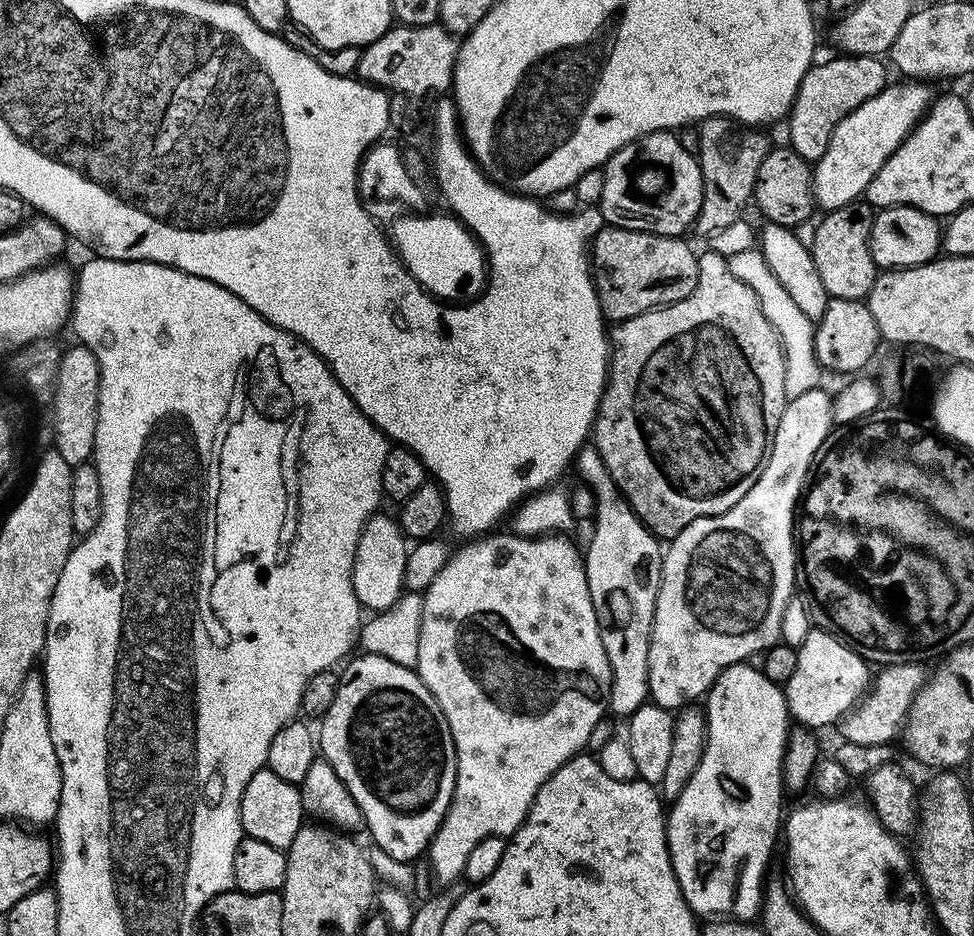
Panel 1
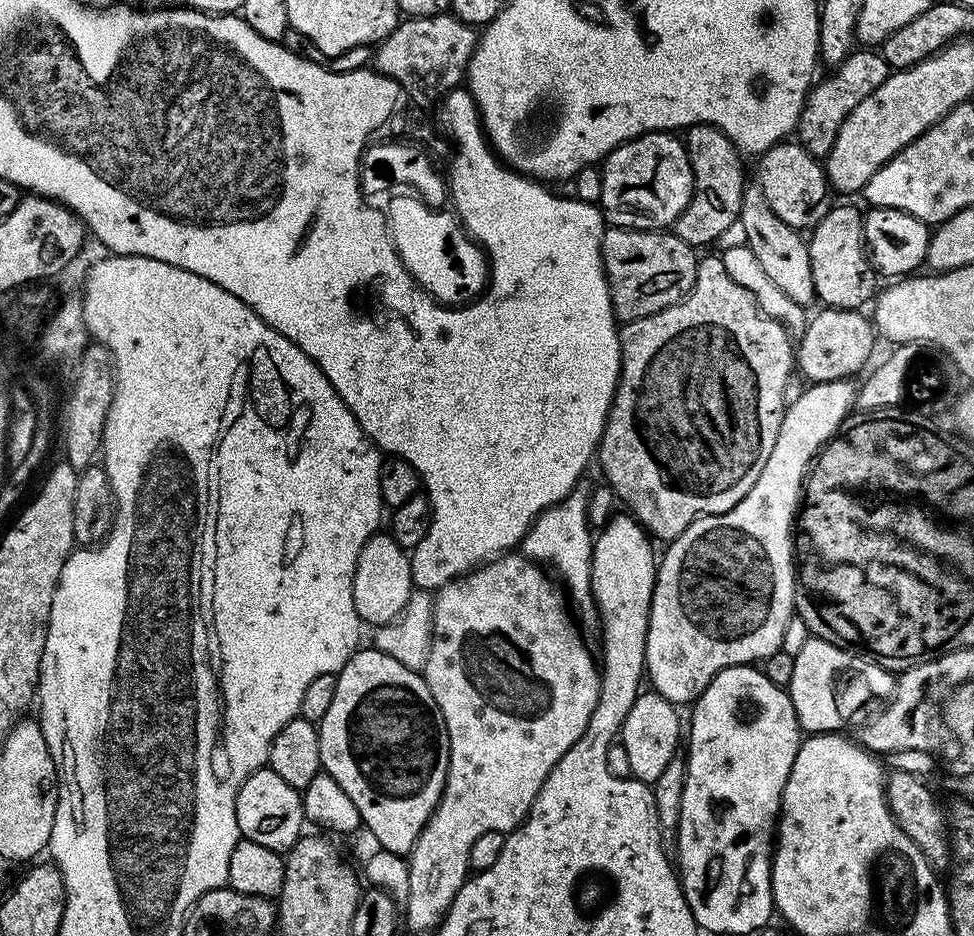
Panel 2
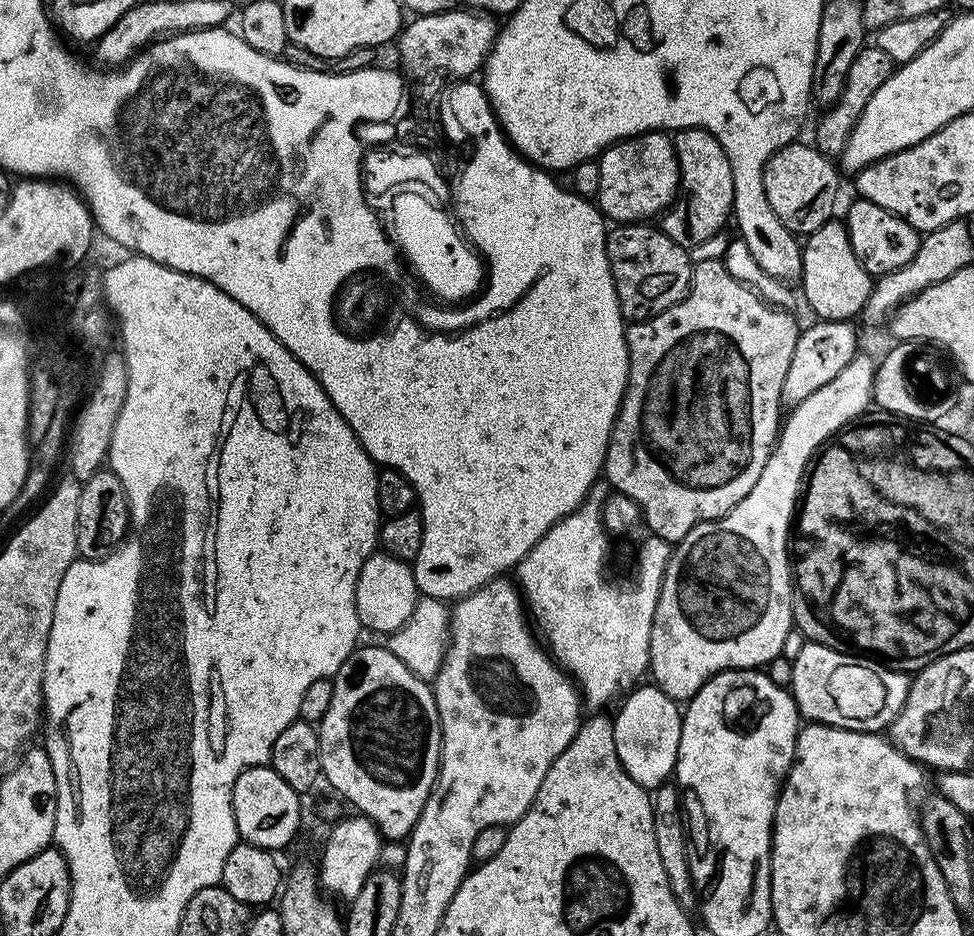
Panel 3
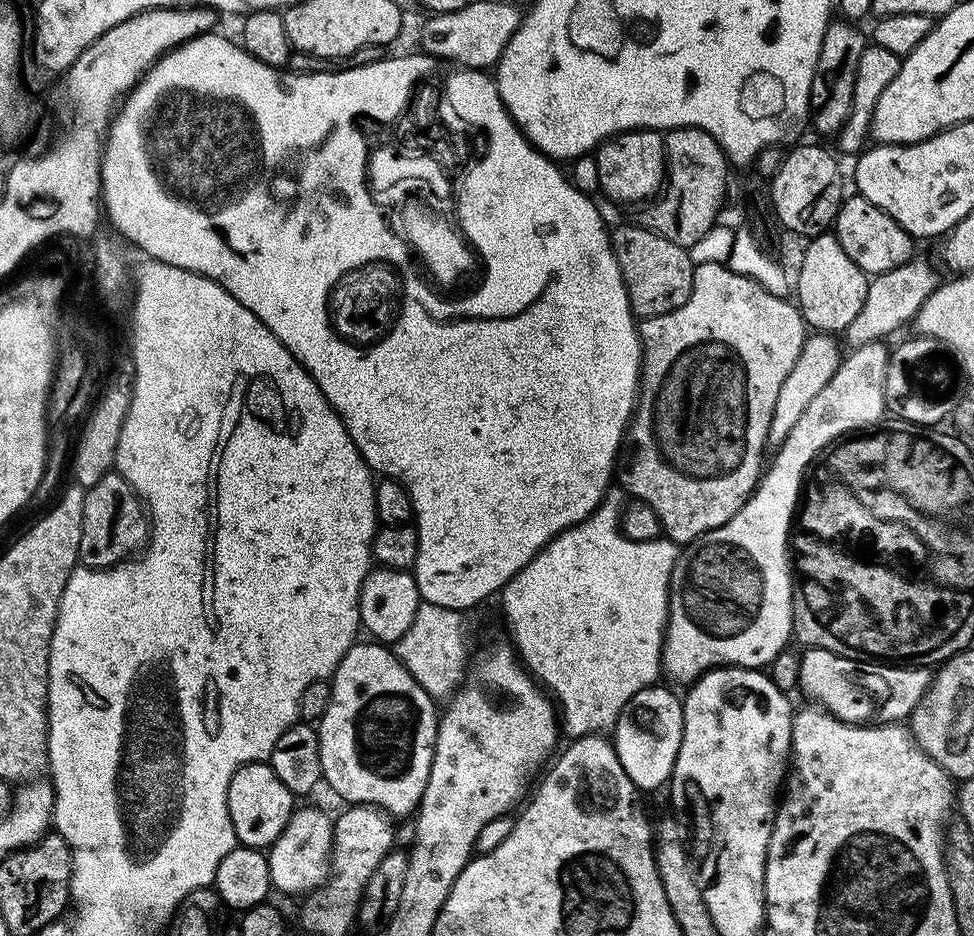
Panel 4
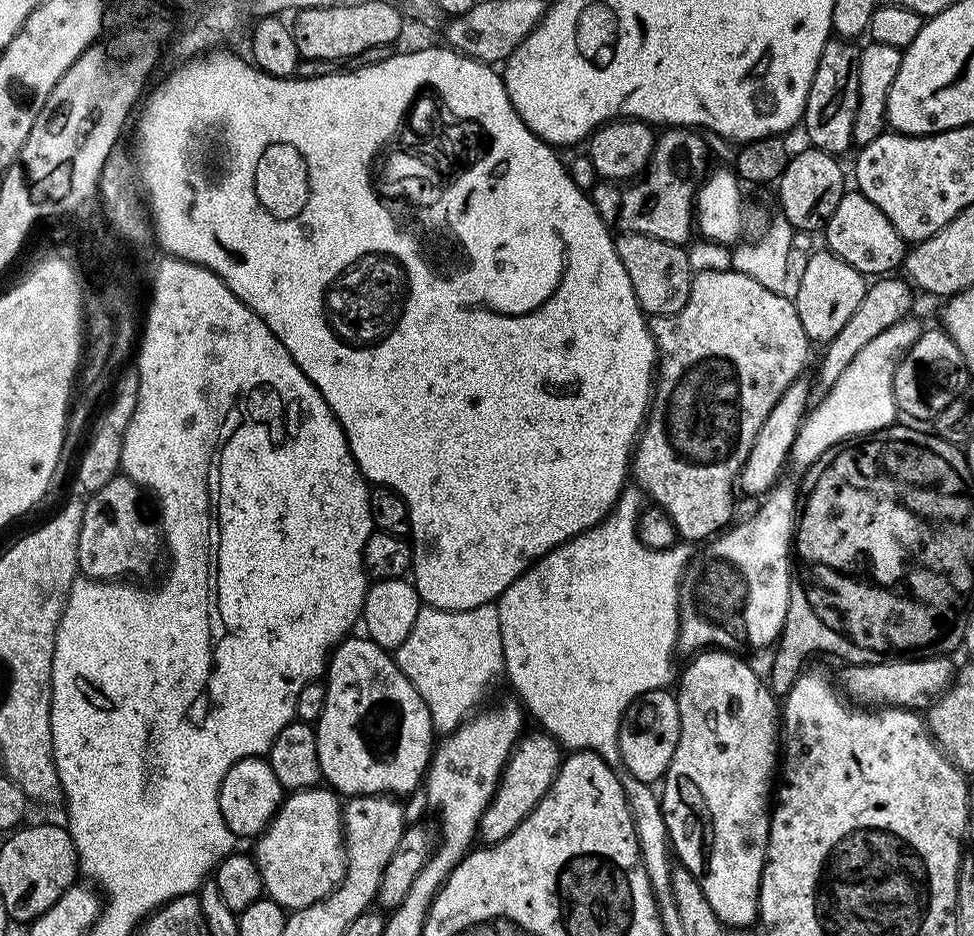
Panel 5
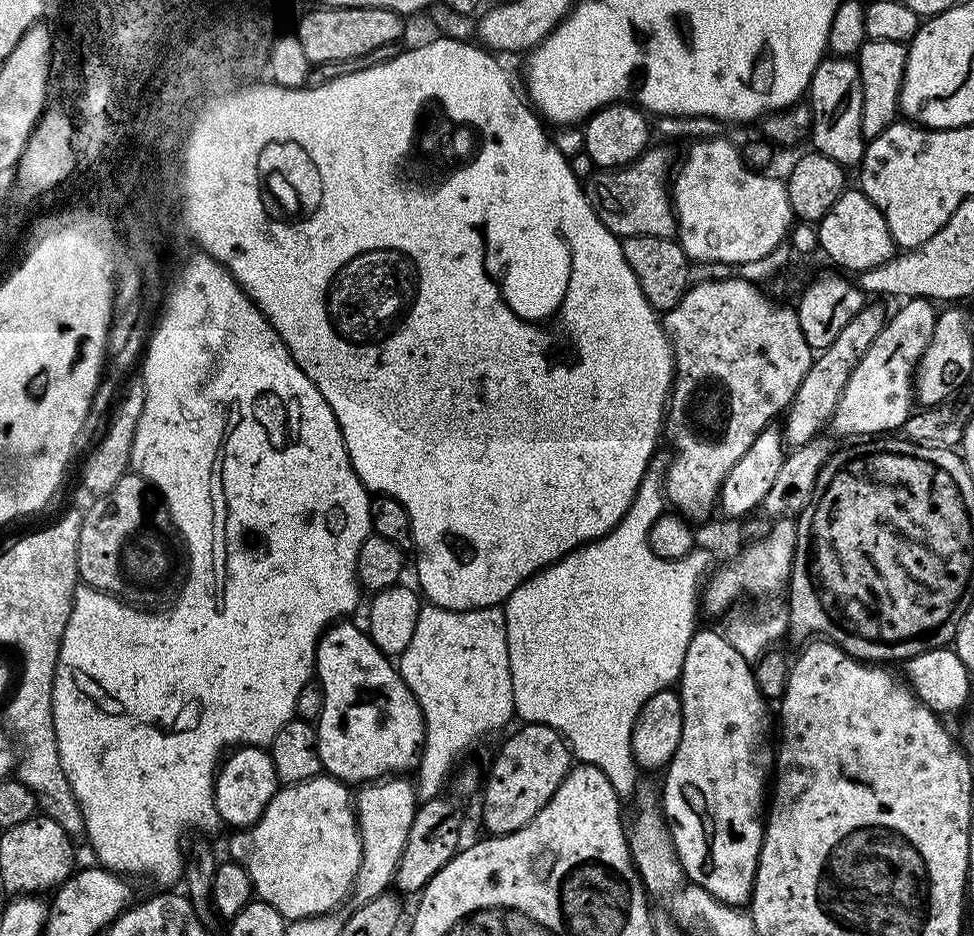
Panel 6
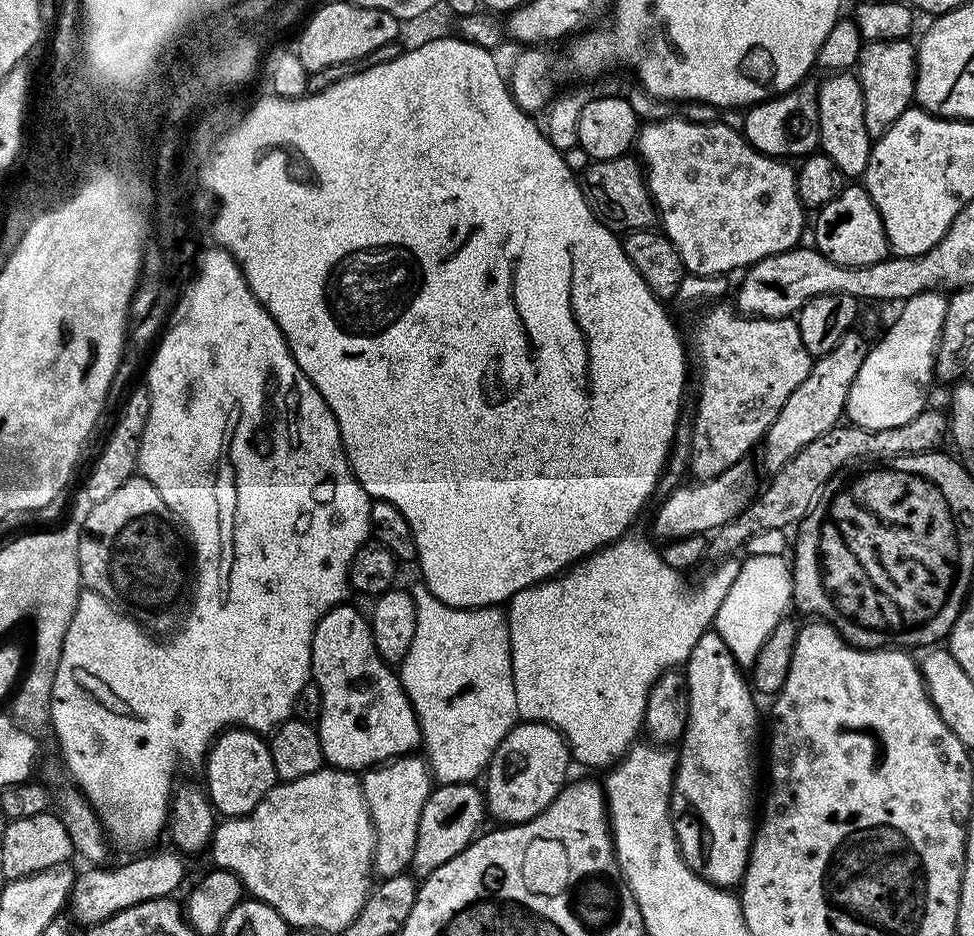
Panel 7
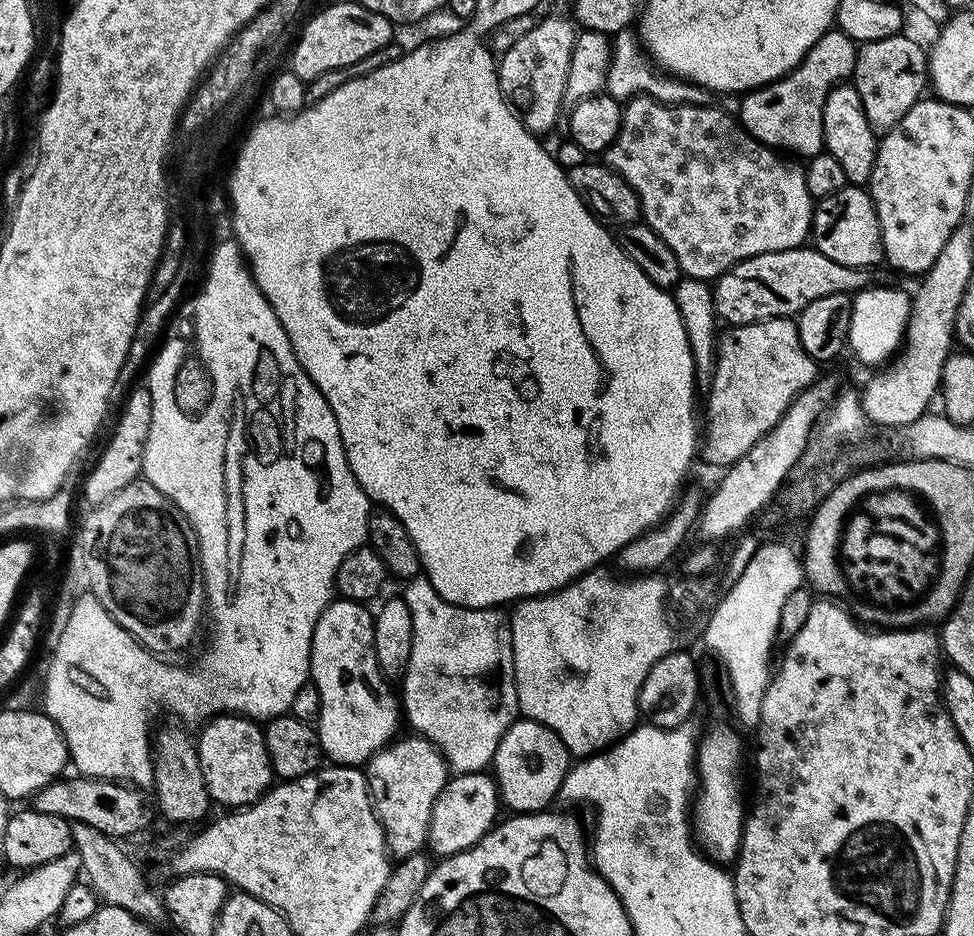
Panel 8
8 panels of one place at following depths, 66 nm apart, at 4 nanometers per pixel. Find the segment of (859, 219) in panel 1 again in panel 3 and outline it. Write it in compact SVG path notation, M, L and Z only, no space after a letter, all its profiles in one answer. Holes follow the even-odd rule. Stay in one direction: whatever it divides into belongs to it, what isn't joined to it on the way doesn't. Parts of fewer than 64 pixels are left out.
M836 218L827 220L803 241L802 270L798 284L802 289L803 303L804 300L808 303L808 308L816 320L852 322L863 313L874 280L862 266L862 262L858 262L854 246L850 246L847 223L840 221L839 224L838 220Z

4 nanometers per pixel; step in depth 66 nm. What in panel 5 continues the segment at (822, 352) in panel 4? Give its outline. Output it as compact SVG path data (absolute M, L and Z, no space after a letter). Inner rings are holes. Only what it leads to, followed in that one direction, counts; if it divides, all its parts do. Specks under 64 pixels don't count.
M801 378L790 382L782 398L774 402L774 410L766 414L766 422L762 422L762 427L758 429L758 438L754 438L754 446L750 446L750 454L738 477L739 491L744 491L746 495L760 498L771 492L781 479L780 471L786 466L789 467L792 447L798 438L798 430L810 406L808 395L814 392L813 385L809 381L808 385L806 381L807 379Z

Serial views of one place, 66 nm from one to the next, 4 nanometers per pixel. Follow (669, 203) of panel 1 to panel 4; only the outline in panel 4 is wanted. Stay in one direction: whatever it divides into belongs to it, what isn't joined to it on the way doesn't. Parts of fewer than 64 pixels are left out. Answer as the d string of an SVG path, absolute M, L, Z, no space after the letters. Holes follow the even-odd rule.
M634 128L630 132L618 132L595 149L594 155L598 162L600 192L610 199L620 204L636 204L639 200L651 201L661 191L666 179L666 165L664 137L659 131Z

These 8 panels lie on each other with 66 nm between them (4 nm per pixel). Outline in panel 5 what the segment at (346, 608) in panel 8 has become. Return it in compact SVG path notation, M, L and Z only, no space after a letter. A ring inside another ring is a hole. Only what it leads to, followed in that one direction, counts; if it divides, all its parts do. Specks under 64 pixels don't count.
M356 635L341 640L330 653L326 706L314 724L320 774L348 798L385 794L404 798L421 787L432 759L430 710L395 659L373 640Z

